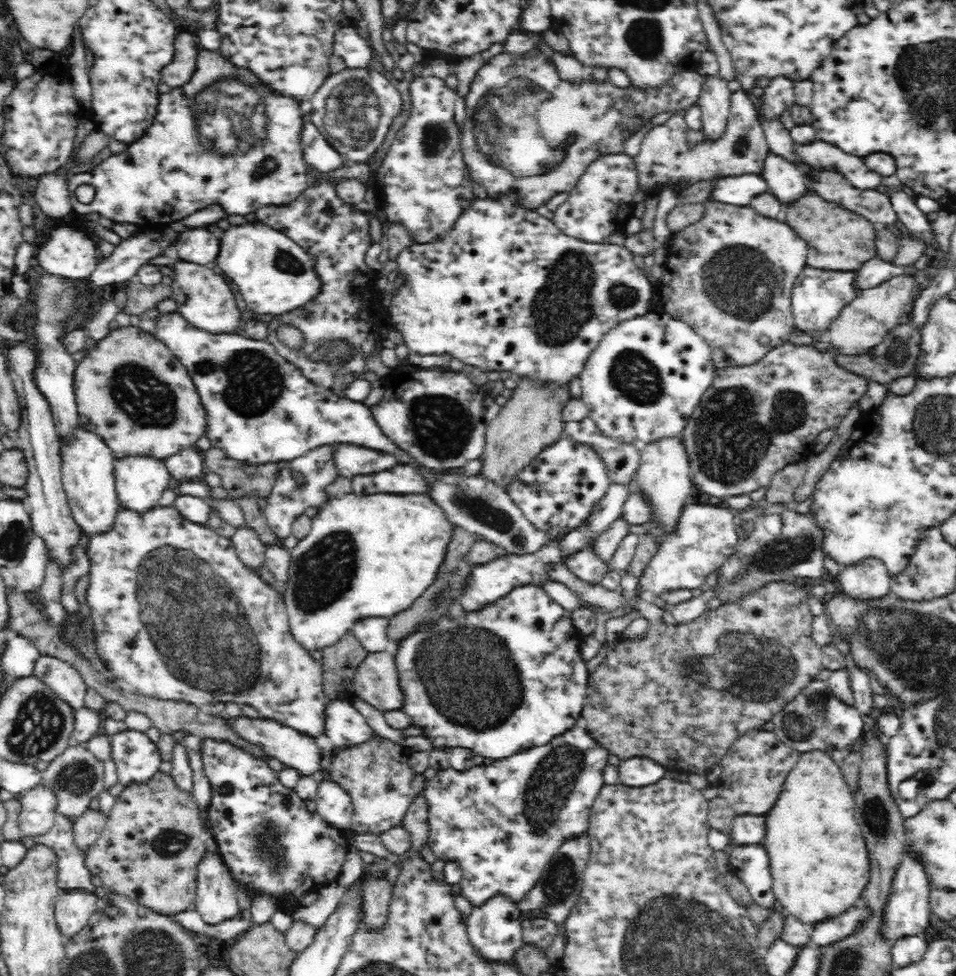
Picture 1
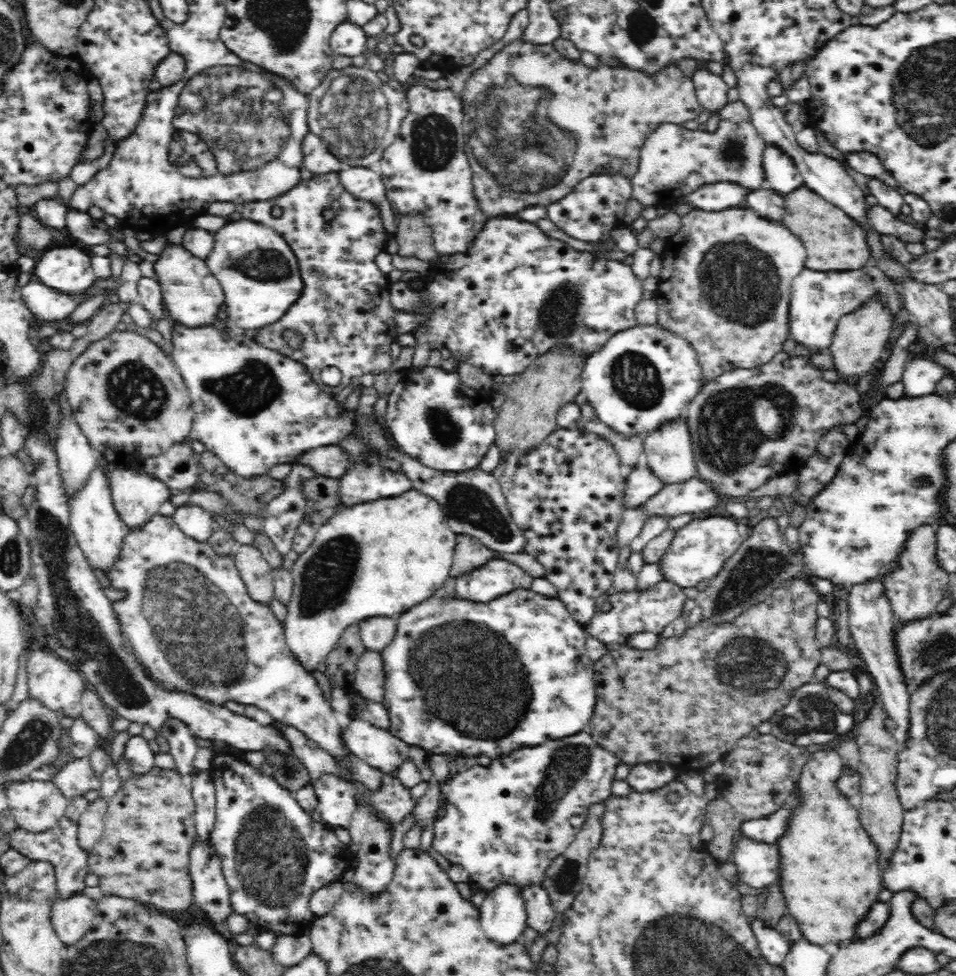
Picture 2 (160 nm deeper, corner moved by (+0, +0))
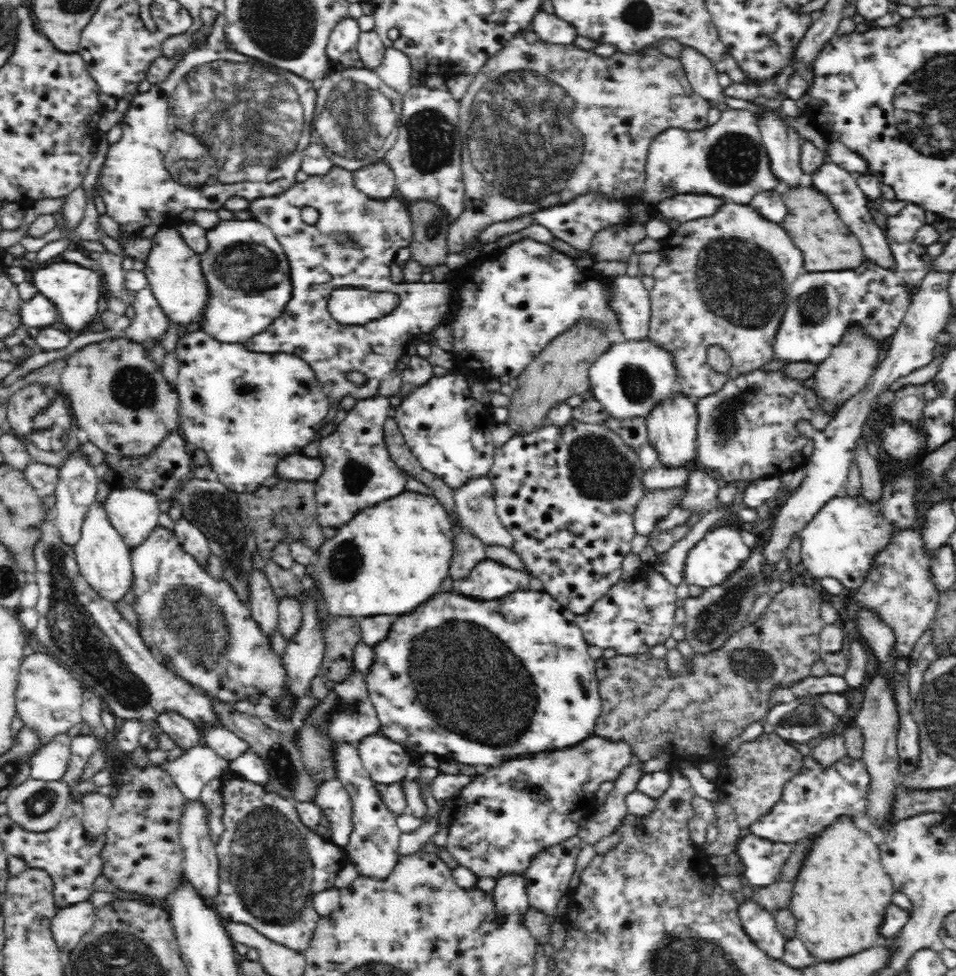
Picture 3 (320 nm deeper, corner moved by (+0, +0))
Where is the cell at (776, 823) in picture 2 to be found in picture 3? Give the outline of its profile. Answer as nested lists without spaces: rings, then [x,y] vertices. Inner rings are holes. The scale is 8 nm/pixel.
[[[812,756],[805,758],[804,768],[786,784],[780,802],[772,811],[754,822],[748,830],[753,835],[772,842],[796,843],[815,835],[838,816],[851,816],[854,820],[866,814],[865,796],[868,794],[870,776],[862,760],[845,757],[830,769],[823,769]]]

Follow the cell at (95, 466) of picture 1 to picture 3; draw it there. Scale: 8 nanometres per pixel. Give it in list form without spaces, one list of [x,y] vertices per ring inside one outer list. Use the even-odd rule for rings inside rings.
[[[94,499],[86,509],[82,519],[80,534],[74,544],[78,567],[86,581],[90,583],[102,596],[112,602],[119,602],[128,593],[132,567],[130,560],[130,546],[125,538],[112,525],[105,504]]]

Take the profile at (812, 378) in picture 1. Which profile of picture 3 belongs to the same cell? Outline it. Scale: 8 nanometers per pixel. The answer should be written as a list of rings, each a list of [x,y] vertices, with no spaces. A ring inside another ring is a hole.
[[[784,368],[781,370],[772,370],[772,372],[762,369],[745,372],[744,374],[738,375],[736,378],[726,380],[726,382],[712,394],[707,394],[704,398],[696,397],[696,400],[694,398],[693,402],[695,410],[698,412],[696,425],[698,462],[700,462],[700,466],[704,468],[704,471],[712,470],[712,472],[716,472],[716,478],[720,478],[720,480],[724,480],[724,482],[727,483],[738,482],[738,484],[749,484],[753,480],[758,480],[759,478],[776,477],[779,479],[781,476],[784,476],[784,474],[788,474],[788,472],[796,472],[796,470],[804,468],[812,454],[814,441],[810,438],[806,438],[806,436],[802,436],[802,434],[798,432],[798,422],[800,422],[800,420],[806,420],[812,428],[823,431],[829,425],[829,422],[833,420],[835,415],[834,411],[827,410],[826,403],[822,402],[822,396],[818,394],[818,391],[814,389],[814,387],[810,388],[810,386],[806,386],[802,380],[790,377]]]

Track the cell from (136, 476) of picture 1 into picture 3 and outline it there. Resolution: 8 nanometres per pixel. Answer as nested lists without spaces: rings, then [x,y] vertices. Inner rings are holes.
[[[138,484],[110,490],[105,507],[112,525],[125,538],[130,550],[150,536],[161,514],[158,495],[140,489]]]

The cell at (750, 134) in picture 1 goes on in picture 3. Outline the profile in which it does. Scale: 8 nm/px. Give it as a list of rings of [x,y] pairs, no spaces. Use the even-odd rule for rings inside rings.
[[[749,108],[727,109],[719,120],[702,130],[670,127],[659,132],[649,144],[644,160],[645,179],[638,201],[651,208],[673,194],[712,194],[734,202],[748,202],[756,190],[776,186],[761,139],[758,120]]]

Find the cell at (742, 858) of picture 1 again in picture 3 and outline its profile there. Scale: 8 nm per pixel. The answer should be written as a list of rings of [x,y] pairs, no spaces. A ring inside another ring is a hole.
[[[748,834],[737,842],[735,853],[744,864],[741,879],[752,888],[771,886],[790,858],[788,843],[772,842]]]

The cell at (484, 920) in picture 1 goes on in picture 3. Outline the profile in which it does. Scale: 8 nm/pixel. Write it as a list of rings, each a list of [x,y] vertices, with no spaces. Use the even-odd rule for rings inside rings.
[[[523,876],[500,878],[491,894],[495,913],[501,920],[509,922],[510,916],[523,916],[531,908]]]

